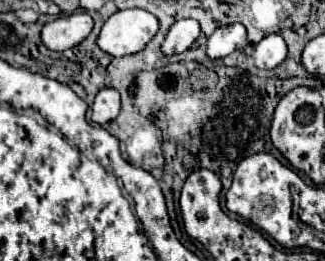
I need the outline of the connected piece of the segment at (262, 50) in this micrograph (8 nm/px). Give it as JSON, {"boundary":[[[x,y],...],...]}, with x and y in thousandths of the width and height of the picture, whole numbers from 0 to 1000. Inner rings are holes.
{"boundary":[[[837,126],[812,142],[782,188],[782,241],[794,264],[843,264],[880,226],[880,165],[862,134]]]}

